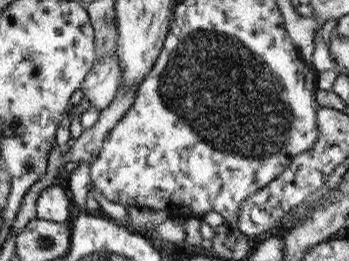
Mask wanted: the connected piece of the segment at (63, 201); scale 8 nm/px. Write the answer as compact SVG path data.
M55 182L40 193L36 203L37 218L68 223L70 202L66 190Z

